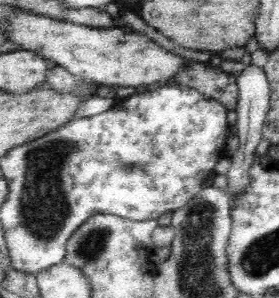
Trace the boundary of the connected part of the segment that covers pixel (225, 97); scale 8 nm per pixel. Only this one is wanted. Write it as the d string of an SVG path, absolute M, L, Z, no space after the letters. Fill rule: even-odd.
M187 60L187 65L179 69L175 75L157 83L150 83L147 89L175 85L196 89L207 99L222 103L228 110L235 110L239 101L237 78L233 74L221 70L221 66L211 67L209 61L199 62Z

